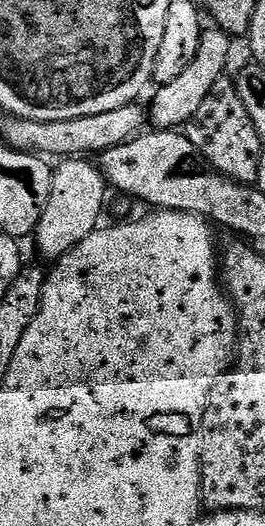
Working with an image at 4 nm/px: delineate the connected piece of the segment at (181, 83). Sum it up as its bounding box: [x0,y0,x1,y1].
[148,27,232,130]

